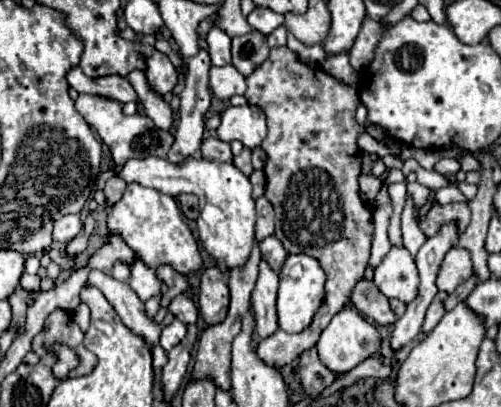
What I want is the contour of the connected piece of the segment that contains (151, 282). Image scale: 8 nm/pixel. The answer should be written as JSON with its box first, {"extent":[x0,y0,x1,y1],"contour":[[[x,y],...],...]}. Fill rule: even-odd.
{"extent":[128,260,160,302],"contour":[[[140,260],[132,264],[132,278],[128,284],[132,286],[132,290],[138,294],[142,302],[160,294],[160,282],[156,278],[156,270],[152,270],[152,266],[144,266],[144,262]]]}

